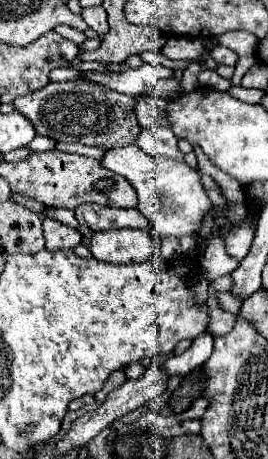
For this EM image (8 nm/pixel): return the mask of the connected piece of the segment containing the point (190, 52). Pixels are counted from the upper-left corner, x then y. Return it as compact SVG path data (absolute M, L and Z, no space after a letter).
M185 36L169 38L161 50L171 60L201 60L205 54L205 46L201 40Z

